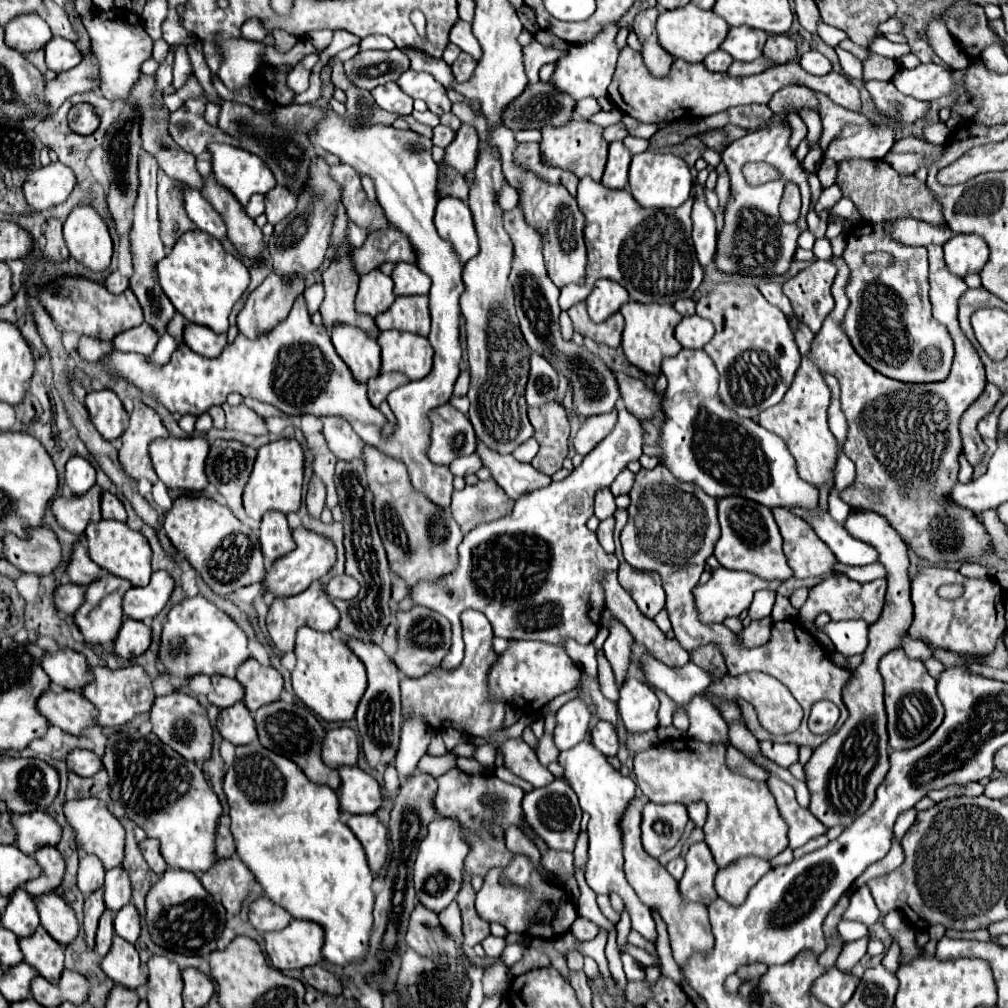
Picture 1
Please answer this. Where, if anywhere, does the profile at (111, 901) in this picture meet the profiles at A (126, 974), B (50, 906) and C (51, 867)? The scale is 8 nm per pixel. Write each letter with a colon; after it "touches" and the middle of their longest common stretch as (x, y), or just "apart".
A: apart
B: apart
C: apart

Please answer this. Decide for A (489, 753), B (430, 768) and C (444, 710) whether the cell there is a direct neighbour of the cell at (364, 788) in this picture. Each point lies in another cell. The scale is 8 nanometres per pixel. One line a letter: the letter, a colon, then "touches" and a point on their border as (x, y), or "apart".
A: apart
B: apart
C: apart

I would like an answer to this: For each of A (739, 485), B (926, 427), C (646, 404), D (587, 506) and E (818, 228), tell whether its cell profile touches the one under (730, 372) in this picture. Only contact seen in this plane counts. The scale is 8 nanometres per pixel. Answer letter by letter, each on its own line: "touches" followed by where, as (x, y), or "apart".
A: touches (718, 389)
B: touches (785, 392)
C: apart
D: apart
E: apart

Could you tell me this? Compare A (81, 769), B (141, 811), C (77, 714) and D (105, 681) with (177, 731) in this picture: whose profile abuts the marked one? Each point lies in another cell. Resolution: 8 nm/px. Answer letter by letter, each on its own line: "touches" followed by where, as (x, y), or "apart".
A: apart
B: touches (174, 749)
C: apart
D: touches (151, 705)

